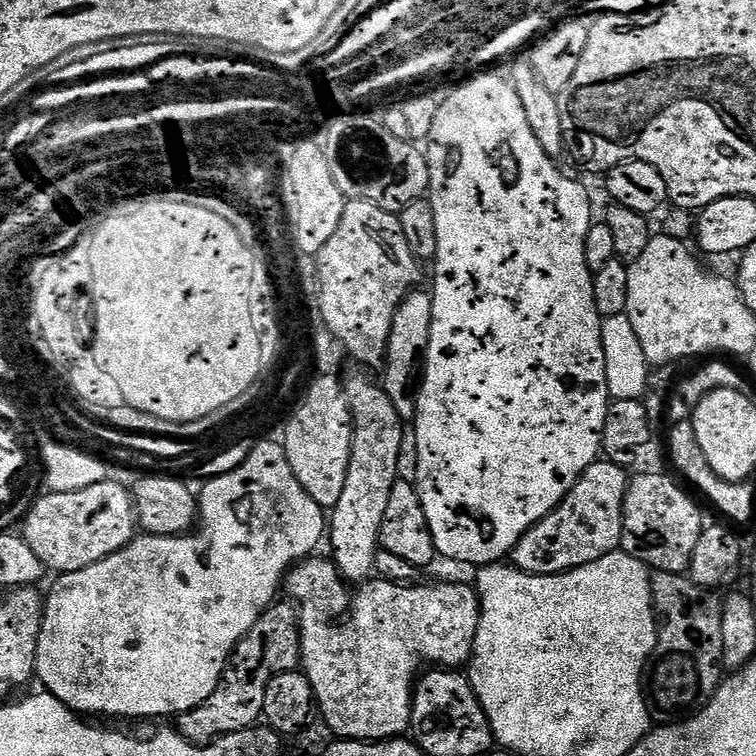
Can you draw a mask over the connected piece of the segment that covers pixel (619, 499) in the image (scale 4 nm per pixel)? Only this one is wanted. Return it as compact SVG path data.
M607 458L597 459L595 464L591 464L581 474L580 481L573 486L570 494L566 494L563 502L516 543L516 549L510 553L511 563L521 572L529 572L531 576L556 576L560 572L572 572L590 562L598 562L598 558L617 551L624 533L624 499L630 479L629 473L624 472L627 471L621 465Z

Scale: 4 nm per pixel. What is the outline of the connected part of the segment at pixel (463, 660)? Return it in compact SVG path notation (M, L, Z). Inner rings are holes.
M308 558L303 562L297 563L286 576L286 588L288 584L288 592L293 596L291 599L298 609L298 619L300 621L300 663L302 671L308 677L312 687L315 707L318 709L319 715L320 712L324 715L324 720L328 723L329 730L334 734L332 735L333 737L342 740L360 741L395 740L403 737L409 731L412 722L414 685L418 680L416 671L419 670L420 664L432 664L428 666L439 666L444 670L456 670L461 666L467 665L468 660L472 656L474 638L478 634L478 622L480 621L480 597L476 595L475 587L471 583L424 584L425 582L416 582L409 586L407 584L396 584L393 580L372 578L357 587L360 589L353 594L351 600L348 597L349 585L338 569L336 569L336 565L332 563L331 559L316 559Z

